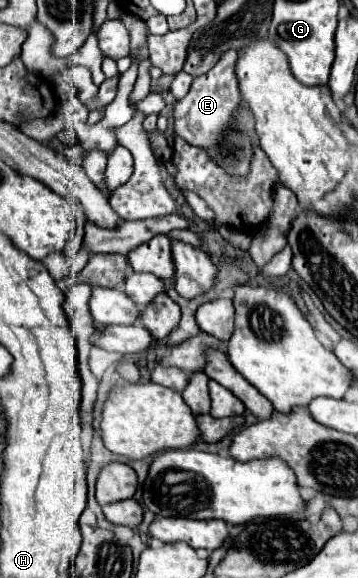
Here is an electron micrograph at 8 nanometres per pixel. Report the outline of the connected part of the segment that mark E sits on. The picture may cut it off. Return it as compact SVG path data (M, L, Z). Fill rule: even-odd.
M230 49L222 55L222 59L204 75L196 77L190 91L184 99L176 101L174 105L174 131L176 135L186 139L186 131L192 137L194 145L204 147L210 157L220 163L228 173L232 175L246 175L250 169L252 159L252 145L250 139L242 133L232 133L230 121L234 111L240 105L240 91L238 91L238 79L236 79L236 59L238 53ZM190 125L190 129L188 129Z

